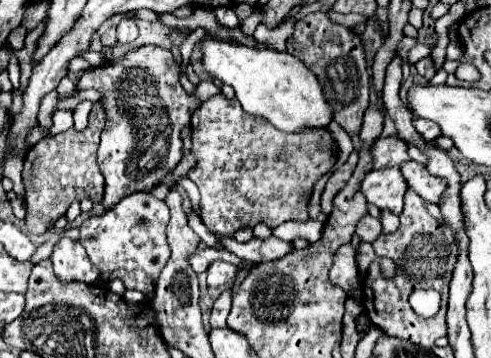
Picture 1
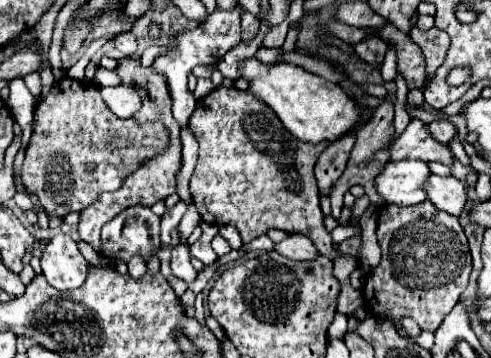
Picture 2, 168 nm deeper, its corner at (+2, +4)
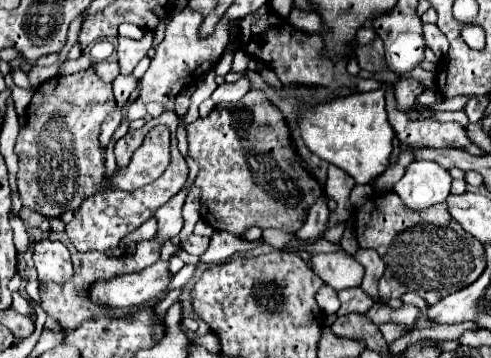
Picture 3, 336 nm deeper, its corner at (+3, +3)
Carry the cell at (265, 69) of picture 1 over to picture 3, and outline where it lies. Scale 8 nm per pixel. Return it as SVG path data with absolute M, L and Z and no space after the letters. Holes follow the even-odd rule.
M382 84L374 92L338 96L324 104L302 106L296 112L298 128L306 146L322 160L354 176L356 184L366 184L374 176L380 176L388 166L394 130L388 124L384 94L386 94L386 84Z

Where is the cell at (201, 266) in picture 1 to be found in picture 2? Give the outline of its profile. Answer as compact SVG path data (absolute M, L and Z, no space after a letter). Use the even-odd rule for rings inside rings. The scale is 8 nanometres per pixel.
M175 245L173 257L171 257L171 273L177 279L183 279L185 283L191 283L197 277L197 271L193 269L189 261L189 245Z

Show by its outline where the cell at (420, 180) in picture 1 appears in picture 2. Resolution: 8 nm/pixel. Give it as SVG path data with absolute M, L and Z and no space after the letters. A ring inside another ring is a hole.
M431 175L431 181L427 183L427 195L439 211L445 211L453 217L459 217L469 201L465 185L455 177Z

